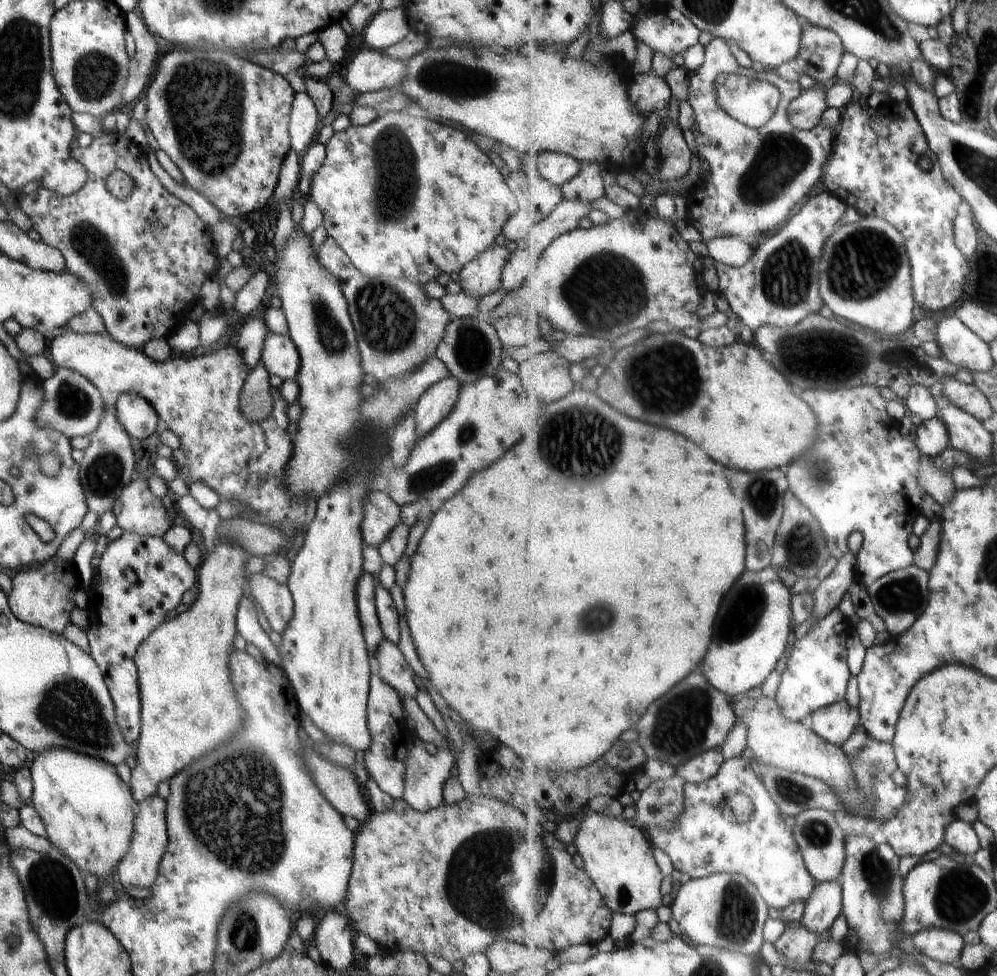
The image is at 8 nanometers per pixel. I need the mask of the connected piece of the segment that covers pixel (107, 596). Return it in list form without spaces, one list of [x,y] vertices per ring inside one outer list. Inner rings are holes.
[[[124,533],[110,544],[101,557],[100,566],[95,568],[92,587],[89,591],[90,605],[86,609],[90,616],[89,630],[86,636],[90,641],[89,656],[103,673],[106,687],[115,707],[115,720],[121,736],[128,746],[134,747],[141,732],[141,701],[135,655],[140,644],[160,627],[168,612],[181,604],[185,592],[194,591],[197,572],[182,555],[175,554],[159,537],[140,537]]]

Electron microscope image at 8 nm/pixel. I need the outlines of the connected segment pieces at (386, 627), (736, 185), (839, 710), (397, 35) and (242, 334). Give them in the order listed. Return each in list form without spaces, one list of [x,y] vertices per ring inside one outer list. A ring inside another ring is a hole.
[[[376,582],[375,586],[375,608],[384,637],[387,641],[398,645],[400,642],[399,614],[390,592],[379,582]]]
[[[717,37],[706,47],[707,60],[702,68],[689,71],[690,94],[689,102],[697,113],[700,131],[693,135],[697,140],[697,150],[700,156],[705,157],[710,163],[712,175],[702,188],[696,192],[694,206],[690,206],[688,221],[699,232],[710,240],[722,236],[736,236],[746,243],[758,247],[758,240],[762,234],[776,232],[784,222],[789,221],[794,213],[809,199],[810,192],[825,179],[828,174],[827,166],[835,156],[838,144],[839,126],[830,128],[820,124],[817,128],[808,131],[799,129],[791,117],[791,108],[795,101],[803,95],[802,84],[798,81],[788,81],[776,70],[765,68],[763,72],[756,72],[752,68],[744,68],[734,52],[730,50],[726,39]],[[724,75],[743,75],[754,79],[772,82],[781,92],[779,110],[763,128],[751,128],[743,121],[737,120],[723,106],[719,99],[719,80]]]
[[[846,700],[816,712],[812,729],[830,743],[843,747],[862,724],[859,708]]]
[[[401,5],[392,10],[381,9],[366,26],[364,36],[371,49],[384,51],[400,42],[410,29],[407,11]]]
[[[251,314],[241,320],[235,347],[248,367],[256,367],[261,360],[263,343],[268,334],[269,331],[263,318],[256,318]]]

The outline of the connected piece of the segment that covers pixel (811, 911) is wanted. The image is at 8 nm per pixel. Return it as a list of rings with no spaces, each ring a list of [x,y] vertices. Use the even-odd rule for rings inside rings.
[[[842,881],[818,883],[806,904],[807,912],[802,921],[803,924],[820,935],[831,930],[844,913]]]

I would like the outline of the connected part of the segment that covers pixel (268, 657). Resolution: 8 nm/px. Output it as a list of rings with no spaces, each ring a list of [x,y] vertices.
[[[242,600],[239,603],[237,619],[238,621],[235,623],[237,634],[242,635],[247,644],[253,644],[256,648],[260,649],[264,653],[265,661],[268,664],[280,668],[281,657],[269,636],[260,627],[256,612],[249,602]]]

